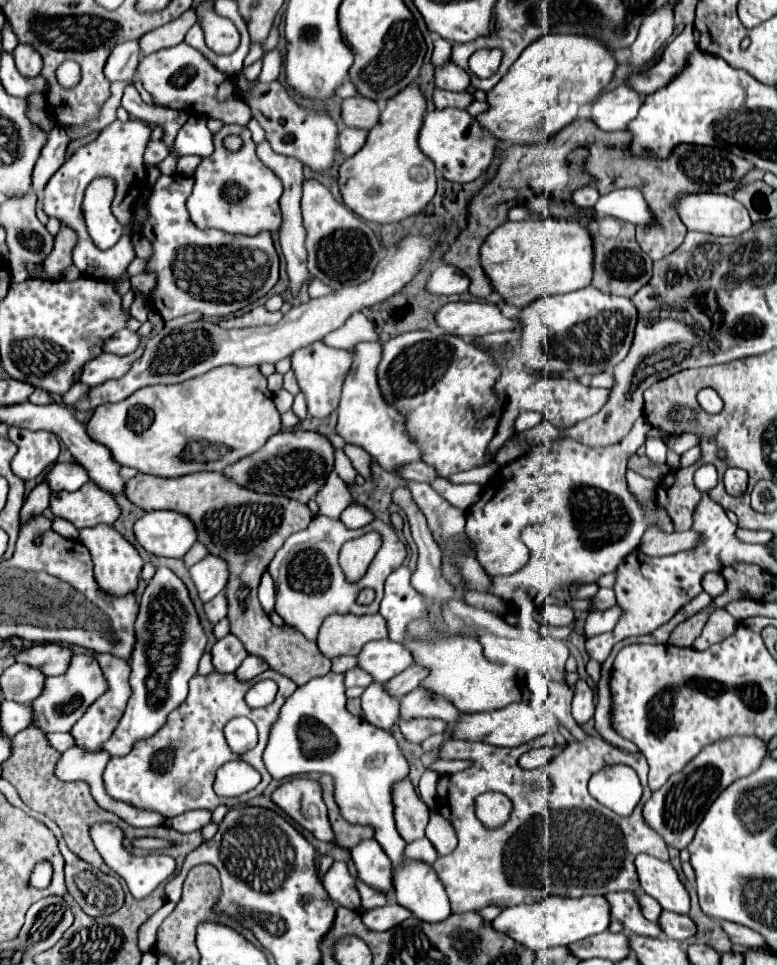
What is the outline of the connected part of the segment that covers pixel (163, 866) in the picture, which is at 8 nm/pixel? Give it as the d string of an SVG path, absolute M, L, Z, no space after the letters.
M94 824L92 826L92 840L104 862L124 878L130 894L136 900L142 900L150 896L166 878L170 878L176 870L176 860L174 858L162 858L162 854L148 854L148 856L132 856L122 848L122 830L114 824Z

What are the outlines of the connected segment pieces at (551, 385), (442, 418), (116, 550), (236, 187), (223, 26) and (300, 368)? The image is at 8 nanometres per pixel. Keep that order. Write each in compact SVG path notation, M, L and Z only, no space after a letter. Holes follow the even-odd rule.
M542 378L534 386L530 386L524 396L520 398L520 408L524 410L534 410L540 412L548 422L552 422L558 430L568 430L580 420L586 420L594 414L598 414L604 404L610 398L610 390L606 388L594 388L594 386L584 386L578 380L568 380L568 378Z
M404 332L384 344L382 362L378 366L378 384L382 394L390 404L394 404L408 418L410 434L418 440L418 446L424 452L424 462L434 464L442 478L450 474L486 466L492 462L488 454L488 444L496 436L496 428L500 424L500 416L504 406L508 404L508 396L496 390L496 382L502 376L504 368L500 368L492 356L472 342L464 342L458 336L446 332Z
M92 526L92 528L82 528L80 530L80 538L78 538L92 554L92 562L94 562L94 576L96 582L110 594L128 594L134 592L138 586L138 578L140 578L140 570L144 566L138 550L112 526Z
M226 124L214 134L214 154L202 158L202 168L194 174L194 190L188 198L188 212L192 222L200 230L218 228L230 234L258 234L262 230L274 232L280 224L278 200L282 196L282 184L256 156L256 144L250 138L250 130ZM236 134L242 138L242 148L232 152L224 146L224 138Z
M202 2L196 6L196 14L198 14L198 22L204 28L206 34L206 44L212 52L216 54L230 54L238 48L240 44L240 34L236 30L236 26L218 16L212 10L212 2Z
M316 342L316 344L310 344L310 346L294 352L290 356L290 360L292 360L292 372L296 374L298 386L300 386L302 394L306 396L308 414L314 418L328 418L338 408L342 384L352 368L352 362L354 362L354 352L352 350L338 350L338 348L332 348L324 342Z

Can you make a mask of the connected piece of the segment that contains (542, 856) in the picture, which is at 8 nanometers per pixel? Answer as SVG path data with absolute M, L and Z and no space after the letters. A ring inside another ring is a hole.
M588 736L584 742L568 744L568 748L564 752L560 752L558 756L550 758L544 768L522 770L518 766L518 758L524 753L524 748L528 750L528 744L522 744L518 748L500 748L484 744L484 742L448 740L440 750L440 758L444 758L444 760L450 760L450 758L474 760L472 768L468 768L464 772L442 776L442 780L438 782L436 806L438 806L438 812L442 812L442 816L446 816L446 820L450 820L454 824L456 834L458 834L458 846L454 852L450 852L446 856L438 856L436 862L432 864L432 868L436 870L438 878L442 880L444 888L448 892L452 912L462 914L462 912L470 912L470 910L480 912L486 906L506 908L506 906L516 906L516 904L534 904L544 896L580 898L586 894L604 896L604 894L620 892L620 890L638 892L640 884L638 884L638 874L634 868L634 858L640 852L646 852L660 860L668 860L666 844L662 844L662 838L656 832L650 832L650 828L646 828L646 822L642 820L642 806L652 795L648 780L646 780L649 772L646 758L640 752L628 754L624 750L618 750L612 744L604 742L600 736L596 736L596 738ZM608 764L632 766L642 782L642 800L636 804L636 808L630 816L618 816L612 810L602 808L602 804L598 804L588 794L586 782L590 780L590 776L594 772L598 772L600 768L604 768ZM540 780L552 780L552 784L554 784L552 792L542 790ZM490 790L502 792L514 804L514 810L512 810L514 822L510 822L502 828L496 828L496 830L484 828L482 822L474 814L474 798L478 794L484 794Z

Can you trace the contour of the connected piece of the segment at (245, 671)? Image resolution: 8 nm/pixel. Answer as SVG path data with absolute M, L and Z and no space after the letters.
M248 656L248 658L242 662L242 666L240 666L234 674L236 674L238 680L246 682L246 680L258 676L260 672L264 672L264 670L268 670L268 668L270 668L270 666L268 666L262 658L258 658L258 656Z

